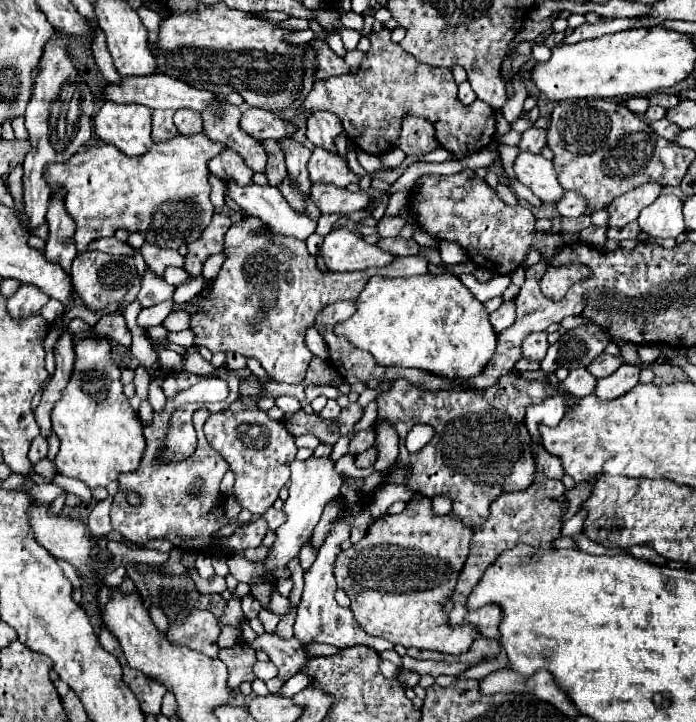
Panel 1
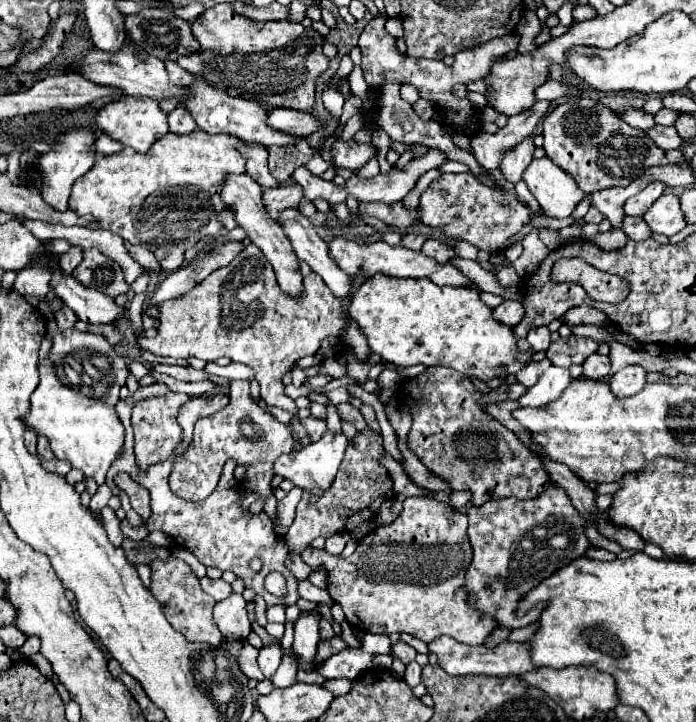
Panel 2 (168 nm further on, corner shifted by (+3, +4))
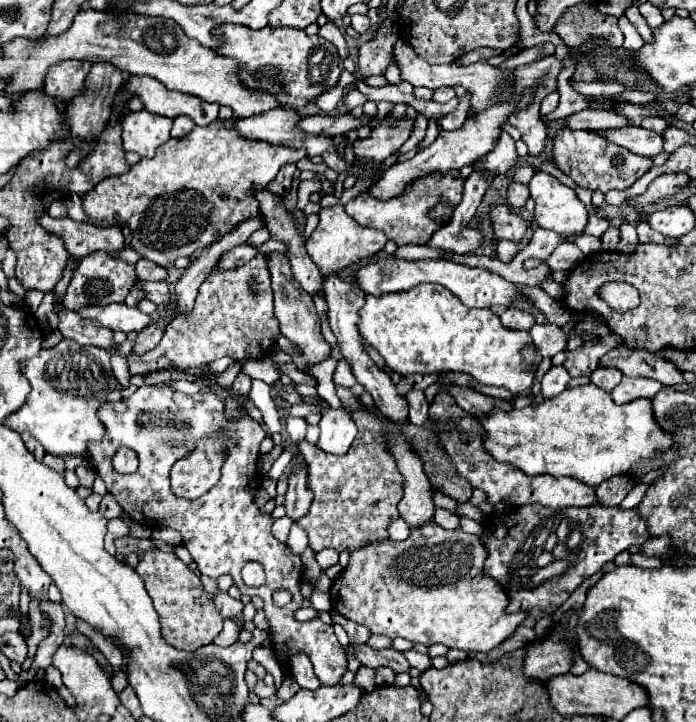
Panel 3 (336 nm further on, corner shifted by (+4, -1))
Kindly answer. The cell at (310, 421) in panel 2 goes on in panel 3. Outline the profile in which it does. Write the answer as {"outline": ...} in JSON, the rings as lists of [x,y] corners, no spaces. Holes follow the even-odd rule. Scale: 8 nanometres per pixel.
{"outline":[[[359,430],[353,446],[345,456],[329,456],[307,440],[299,444],[299,454],[307,462],[309,484],[315,492],[315,498],[309,514],[297,524],[307,532],[309,546],[315,552],[323,548],[353,552],[361,546],[369,546],[369,542],[381,542],[381,538],[389,538],[387,526],[399,516],[397,504],[401,500],[403,488],[397,488],[403,486],[403,478],[397,472],[393,456],[385,448],[379,432]],[[331,482],[335,482],[333,490],[329,490]]]}

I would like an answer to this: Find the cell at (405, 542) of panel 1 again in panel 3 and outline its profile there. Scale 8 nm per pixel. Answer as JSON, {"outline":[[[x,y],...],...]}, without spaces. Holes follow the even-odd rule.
{"outline":[[[429,522],[427,526],[423,528],[415,528],[411,530],[411,536],[405,540],[405,542],[393,542],[393,540],[383,540],[379,544],[369,544],[365,548],[359,548],[351,554],[349,558],[349,566],[341,572],[341,576],[333,582],[331,586],[331,602],[333,602],[333,608],[343,614],[345,618],[357,622],[357,624],[365,624],[371,628],[373,634],[383,634],[383,636],[389,636],[389,638],[405,638],[405,640],[411,640],[411,642],[417,642],[417,644],[425,644],[425,646],[431,646],[431,644],[445,644],[449,648],[459,648],[459,650],[465,650],[465,652],[487,652],[491,648],[495,648],[497,644],[501,644],[505,638],[509,638],[509,634],[513,634],[513,630],[517,630],[519,624],[525,622],[527,614],[525,612],[515,612],[515,614],[507,614],[507,606],[509,606],[509,598],[505,594],[505,590],[501,590],[499,582],[485,574],[481,574],[481,568],[483,568],[483,562],[489,554],[485,554],[485,546],[481,546],[481,540],[479,536],[471,536],[471,534],[465,534],[463,530],[445,530],[441,528],[439,524],[435,522]]]}

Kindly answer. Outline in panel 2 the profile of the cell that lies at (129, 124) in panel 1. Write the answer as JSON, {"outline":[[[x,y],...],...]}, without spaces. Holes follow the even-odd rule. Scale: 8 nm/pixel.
{"outline":[[[126,97],[104,105],[96,115],[96,125],[102,133],[110,135],[124,147],[132,147],[138,153],[146,153],[154,141],[158,141],[168,131],[166,113],[160,111],[158,101],[138,101],[136,97]]]}

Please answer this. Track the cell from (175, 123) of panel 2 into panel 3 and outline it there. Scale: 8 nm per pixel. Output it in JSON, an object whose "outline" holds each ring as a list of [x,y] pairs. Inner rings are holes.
{"outline":[[[177,116],[175,120],[173,120],[173,128],[171,128],[171,136],[173,138],[181,138],[181,136],[185,136],[185,134],[189,134],[191,130],[193,130],[193,122],[191,122],[191,118],[185,118],[185,116]]]}

